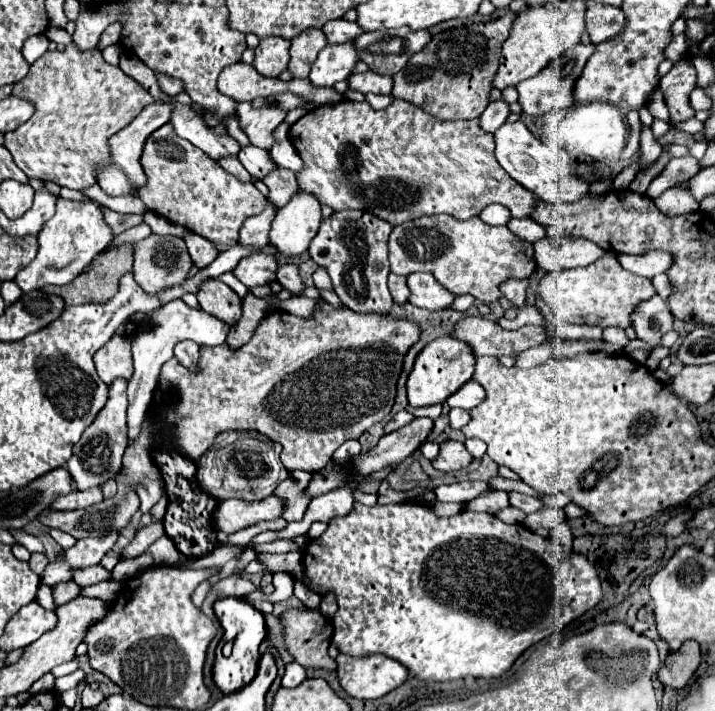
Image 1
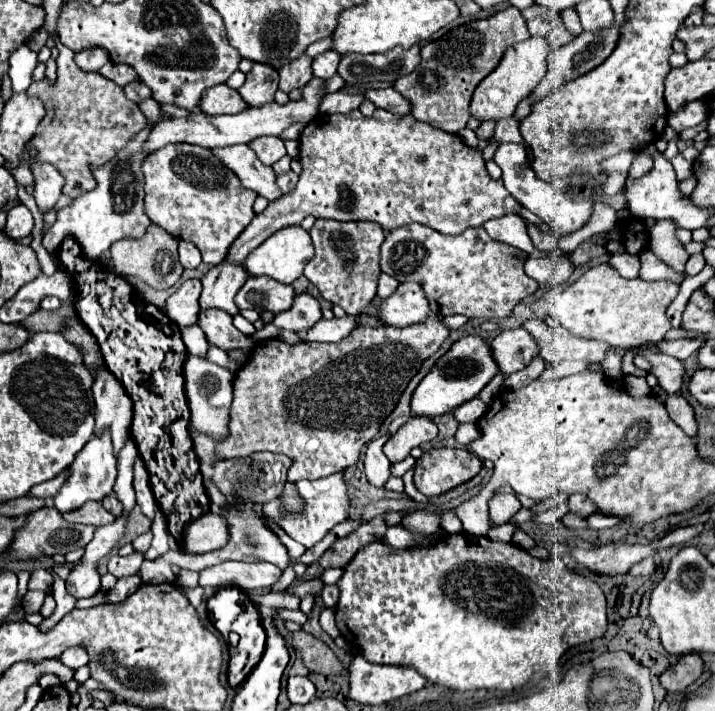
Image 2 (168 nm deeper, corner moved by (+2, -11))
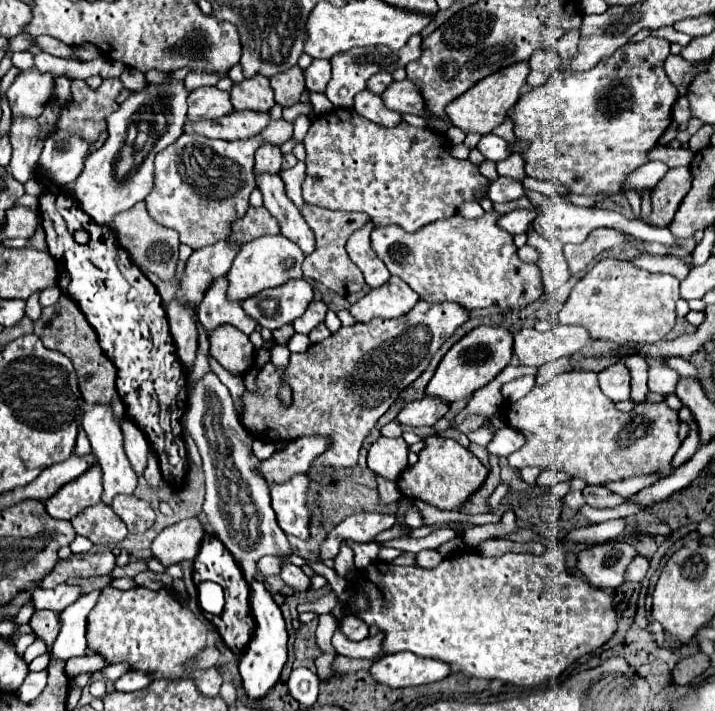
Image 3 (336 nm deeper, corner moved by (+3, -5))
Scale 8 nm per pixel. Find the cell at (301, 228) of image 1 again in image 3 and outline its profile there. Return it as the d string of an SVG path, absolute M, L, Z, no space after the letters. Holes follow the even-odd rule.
M276 234L276 236L260 236L254 238L250 242L246 242L240 248L240 254L234 258L232 262L232 270L228 272L228 298L242 302L244 298L258 294L264 288L274 288L280 286L286 280L292 278L302 278L302 260L304 254L300 250L300 246L296 246L294 242L290 242L284 234Z

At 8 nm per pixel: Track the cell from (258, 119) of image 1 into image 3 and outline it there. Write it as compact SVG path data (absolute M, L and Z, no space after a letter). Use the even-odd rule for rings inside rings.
M264 142L256 150L254 172L280 172L280 164L282 164L282 152L276 144Z

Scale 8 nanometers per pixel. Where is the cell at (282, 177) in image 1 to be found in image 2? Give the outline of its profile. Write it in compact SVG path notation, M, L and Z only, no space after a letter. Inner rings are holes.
M285 172L285 174L279 174L277 176L277 184L279 184L279 188L283 190L283 194L287 194L287 192L291 192L293 188L295 188L295 184L297 184L297 174L295 172Z

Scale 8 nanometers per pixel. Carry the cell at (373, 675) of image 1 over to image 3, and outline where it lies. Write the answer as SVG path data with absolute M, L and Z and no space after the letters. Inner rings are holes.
M402 652L380 656L378 660L374 660L368 672L378 684L390 688L404 688L442 680L450 674L450 666L432 658L420 658L416 654Z

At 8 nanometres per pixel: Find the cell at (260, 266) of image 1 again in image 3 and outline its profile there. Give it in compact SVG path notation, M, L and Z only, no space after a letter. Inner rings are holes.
M300 278L246 298L242 308L260 326L274 330L294 322L300 314L304 314L308 302L312 302L312 296L312 286Z

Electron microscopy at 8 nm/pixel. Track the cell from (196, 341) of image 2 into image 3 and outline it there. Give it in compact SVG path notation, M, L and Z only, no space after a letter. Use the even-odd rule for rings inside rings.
M208 356L208 362L210 362L210 370L214 370L214 372L222 378L222 382L228 386L228 390L230 390L230 394L232 394L232 398L234 398L236 412L238 412L238 416L240 416L240 394L244 392L243 377L232 374L232 372L226 370L218 360L214 360L214 358L210 358L210 356Z

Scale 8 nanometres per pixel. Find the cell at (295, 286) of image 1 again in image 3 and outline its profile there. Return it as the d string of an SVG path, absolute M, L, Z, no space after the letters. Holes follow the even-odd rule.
M316 300L310 302L308 308L306 308L306 312L300 318L294 320L294 330L296 332L302 332L302 334L308 334L314 326L318 326L324 320L326 310L328 308L326 308L324 302L316 302Z

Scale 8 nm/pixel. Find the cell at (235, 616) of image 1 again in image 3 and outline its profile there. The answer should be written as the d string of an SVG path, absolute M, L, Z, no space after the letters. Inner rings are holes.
M212 536L204 538L204 542L200 546L200 554L194 560L194 582L206 582L206 580L216 582L224 588L226 606L220 616L212 616L212 614L204 614L204 616L218 628L226 646L240 658L256 630L256 622L252 618L252 610L250 610L250 588L248 588L248 582L244 580L240 566L232 558L232 554L228 554L228 550L224 550L224 546L220 546L220 542L216 542L216 538L212 538Z

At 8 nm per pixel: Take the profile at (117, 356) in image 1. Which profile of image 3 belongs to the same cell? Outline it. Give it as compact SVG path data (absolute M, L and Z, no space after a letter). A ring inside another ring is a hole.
M92 404L88 408L88 412L84 414L82 418L82 428L92 444L92 452L94 456L98 458L100 466L102 466L102 474L104 474L104 494L102 494L102 500L106 504L112 502L112 498L116 494L132 494L134 488L136 488L136 474L134 470L130 468L130 462L124 454L124 432L120 428L120 422L116 420L114 416L114 408L112 404Z

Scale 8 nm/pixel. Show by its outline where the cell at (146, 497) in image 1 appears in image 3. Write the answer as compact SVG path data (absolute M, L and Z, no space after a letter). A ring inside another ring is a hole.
M122 420L122 430L124 430L124 448L126 448L126 456L132 464L132 470L142 476L144 468L148 464L148 440L144 438L144 434L140 434L140 430L136 430L136 426L132 426L132 422Z

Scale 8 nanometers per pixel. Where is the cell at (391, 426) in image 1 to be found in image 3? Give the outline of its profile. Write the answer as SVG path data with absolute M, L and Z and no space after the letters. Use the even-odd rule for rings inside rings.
M376 474L376 482L378 482L378 494L382 496L382 502L384 504L390 504L390 502L396 502L402 494L398 490L398 484L388 480L388 478L382 478Z

